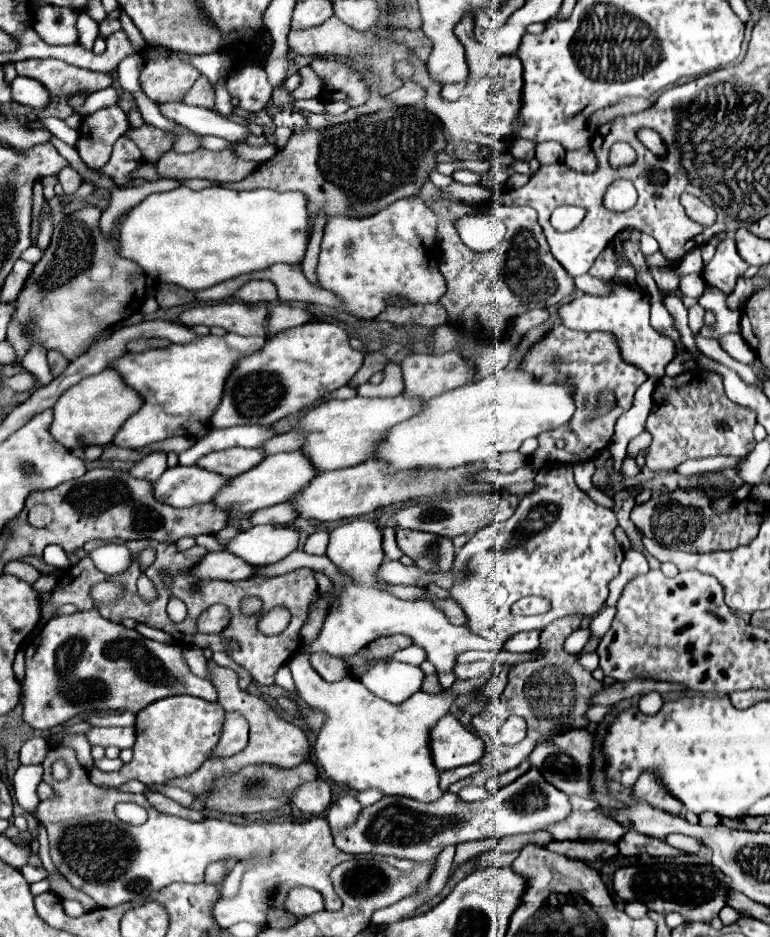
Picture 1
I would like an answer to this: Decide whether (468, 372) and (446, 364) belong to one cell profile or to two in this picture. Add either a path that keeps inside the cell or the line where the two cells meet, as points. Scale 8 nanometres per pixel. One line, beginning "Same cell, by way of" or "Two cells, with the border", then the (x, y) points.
Same cell, by way of (457, 367)

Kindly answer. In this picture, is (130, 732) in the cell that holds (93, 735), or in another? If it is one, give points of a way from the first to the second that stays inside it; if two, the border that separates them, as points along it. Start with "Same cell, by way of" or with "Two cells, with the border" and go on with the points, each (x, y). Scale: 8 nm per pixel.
Same cell, by way of (117, 740)

